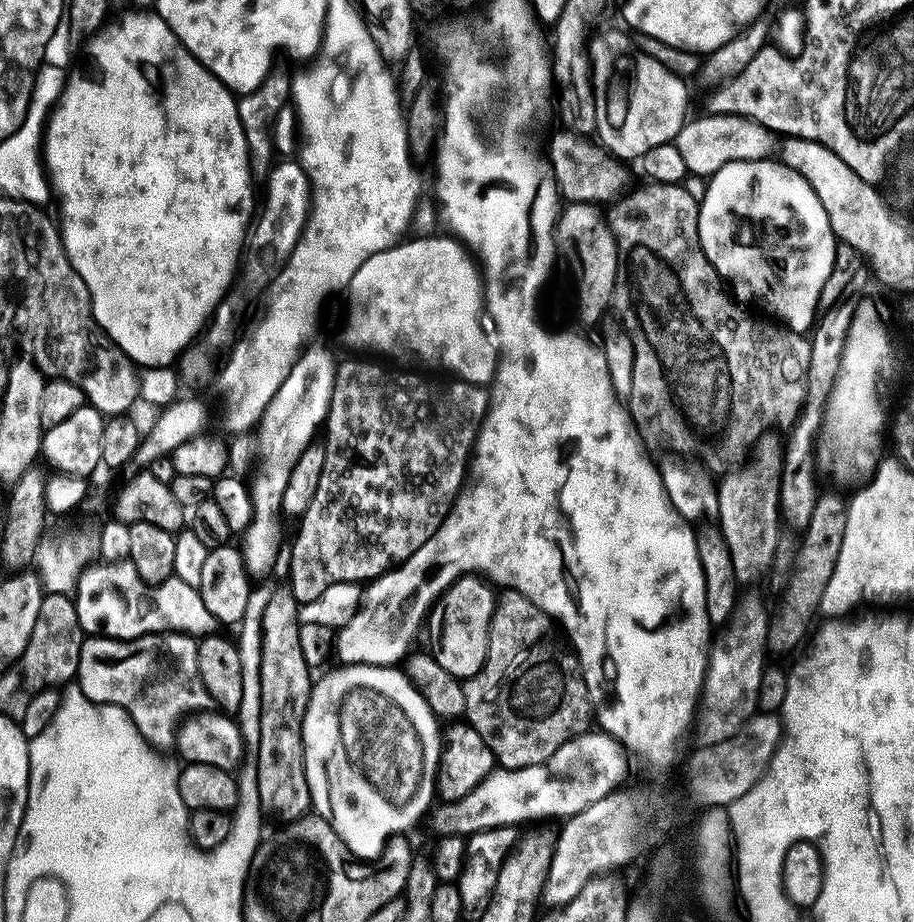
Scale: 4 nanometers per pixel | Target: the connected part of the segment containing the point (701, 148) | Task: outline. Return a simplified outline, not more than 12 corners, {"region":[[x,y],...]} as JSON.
{"region":[[746,116],[689,119],[674,143],[694,177],[766,160],[771,129]]}

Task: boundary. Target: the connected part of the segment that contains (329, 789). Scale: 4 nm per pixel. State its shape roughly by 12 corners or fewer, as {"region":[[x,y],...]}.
{"region":[[399,667],[317,679],[315,815],[365,862],[429,815],[442,724]]}

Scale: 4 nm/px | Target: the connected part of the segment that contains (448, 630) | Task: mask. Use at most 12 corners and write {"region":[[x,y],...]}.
{"region":[[461,576],[428,620],[444,656],[488,656],[498,599],[489,581]]}

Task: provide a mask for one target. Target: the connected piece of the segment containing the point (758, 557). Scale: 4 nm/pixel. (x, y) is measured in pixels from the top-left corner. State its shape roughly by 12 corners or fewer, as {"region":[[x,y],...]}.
{"region":[[761,436],[716,489],[740,582],[780,544],[782,440]]}

